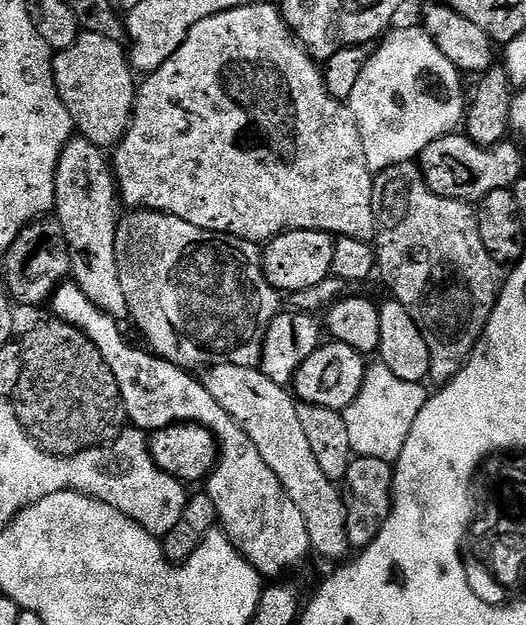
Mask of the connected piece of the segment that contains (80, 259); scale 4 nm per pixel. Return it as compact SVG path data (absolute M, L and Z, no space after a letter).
M77 135L63 147L55 175L57 203L55 216L67 235L71 251L71 277L77 286L101 309L102 314L113 319L129 317L127 299L117 278L115 259L115 231L119 220L119 190L106 154L92 145L86 137Z

